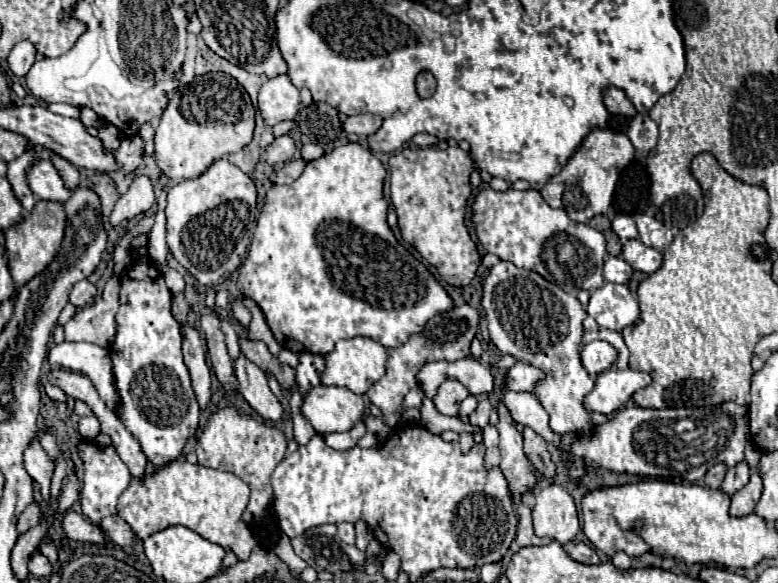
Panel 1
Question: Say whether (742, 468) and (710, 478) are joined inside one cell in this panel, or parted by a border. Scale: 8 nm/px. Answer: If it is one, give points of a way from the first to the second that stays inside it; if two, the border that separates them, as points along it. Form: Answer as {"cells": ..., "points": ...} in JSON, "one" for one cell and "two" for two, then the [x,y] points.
{"cells":"two","points":[[721,490],[721,485],[723,484],[723,479],[725,478],[728,468]]}

